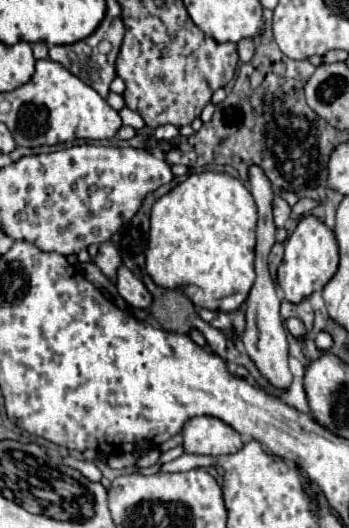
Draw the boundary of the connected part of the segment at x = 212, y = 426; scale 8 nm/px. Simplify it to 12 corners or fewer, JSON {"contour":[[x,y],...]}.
{"contour":[[214,416],[190,418],[188,454],[234,454],[240,434]]}

